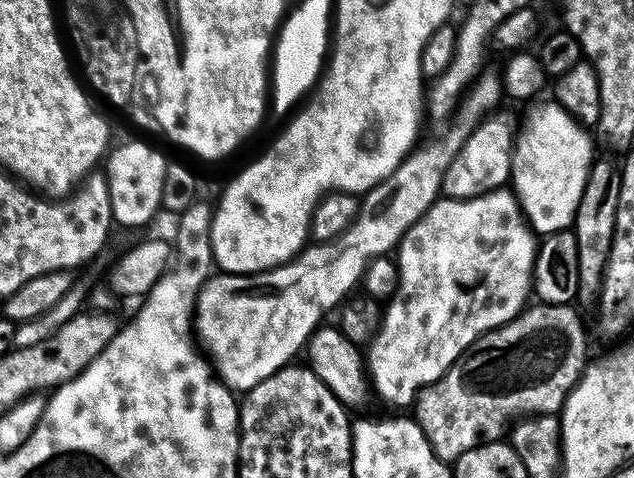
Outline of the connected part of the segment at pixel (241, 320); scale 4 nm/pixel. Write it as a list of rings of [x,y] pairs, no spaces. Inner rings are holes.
[[[483,74],[476,81],[471,93],[463,100],[454,119],[456,127],[445,135],[444,143],[434,144],[429,151],[417,150],[409,155],[386,182],[379,183],[376,188],[363,196],[360,214],[356,216],[355,223],[339,239],[330,243],[309,246],[301,251],[291,263],[285,263],[274,271],[265,271],[263,275],[217,274],[209,279],[207,285],[200,290],[200,300],[196,303],[194,327],[202,343],[202,338],[204,338],[204,343],[208,346],[207,354],[214,360],[214,367],[219,378],[231,387],[233,392],[250,392],[258,385],[262,385],[262,381],[274,377],[274,373],[283,371],[289,366],[295,360],[292,358],[299,351],[301,354],[307,348],[308,340],[320,330],[327,320],[324,318],[327,317],[328,311],[335,312],[361,286],[361,277],[367,275],[368,266],[372,264],[372,260],[391,256],[404,242],[411,227],[441,198],[444,178],[450,165],[458,158],[460,150],[476,132],[476,128],[495,112],[492,110],[500,102],[505,102],[506,92],[501,76],[488,74]],[[348,259],[356,259],[357,276],[355,269],[348,267]]]

